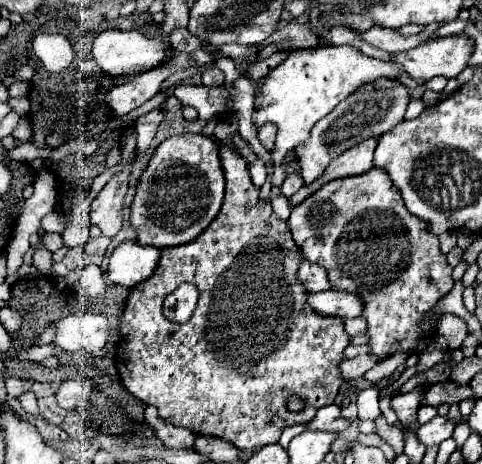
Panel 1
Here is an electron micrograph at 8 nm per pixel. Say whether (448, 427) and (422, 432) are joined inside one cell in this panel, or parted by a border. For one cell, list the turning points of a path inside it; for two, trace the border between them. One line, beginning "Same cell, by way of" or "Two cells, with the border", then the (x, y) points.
Same cell, by way of (436, 428)

